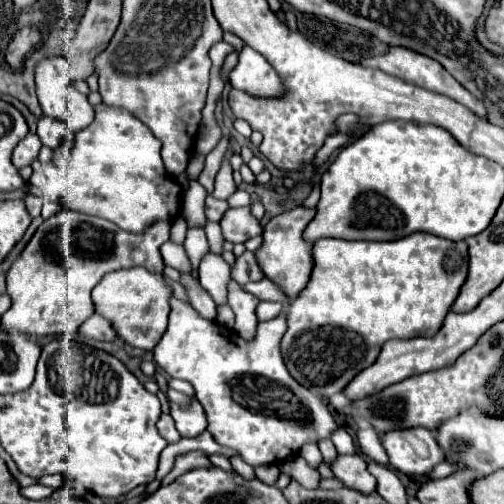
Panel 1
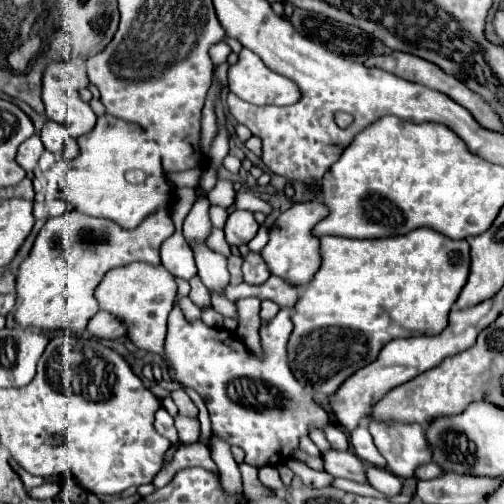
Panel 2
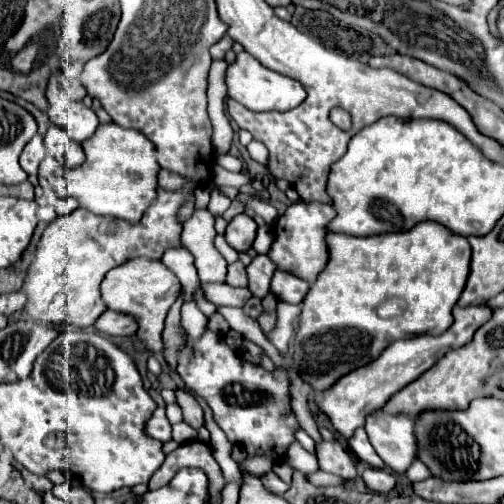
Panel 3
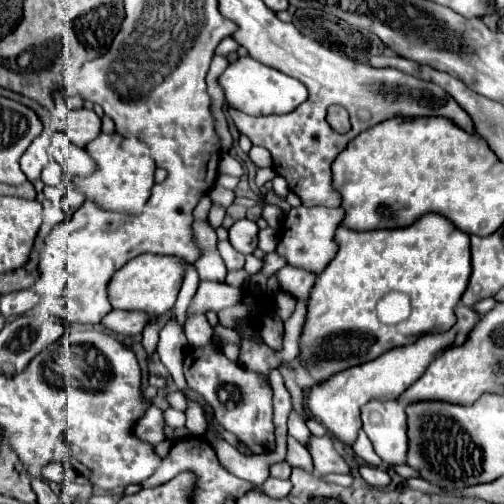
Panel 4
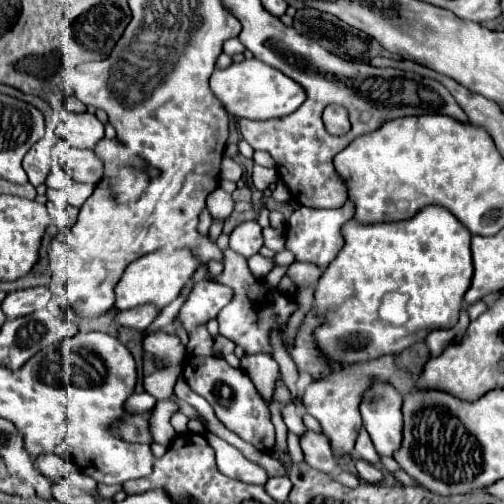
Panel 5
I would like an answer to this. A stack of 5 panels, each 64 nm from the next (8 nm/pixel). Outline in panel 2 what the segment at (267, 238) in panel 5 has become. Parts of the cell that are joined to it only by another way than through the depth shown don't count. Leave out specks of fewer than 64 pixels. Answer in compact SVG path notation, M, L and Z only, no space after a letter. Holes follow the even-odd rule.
M260 226L258 234L248 242L248 248L250 248L252 252L260 252L266 242L268 242L268 228L266 228L266 226Z

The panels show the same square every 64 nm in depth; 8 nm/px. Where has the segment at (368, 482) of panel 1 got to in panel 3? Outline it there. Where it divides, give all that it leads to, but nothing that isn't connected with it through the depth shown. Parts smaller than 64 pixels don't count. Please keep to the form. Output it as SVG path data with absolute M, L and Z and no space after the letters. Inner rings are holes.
M316 444L316 456L320 462L320 470L338 474L342 478L358 478L358 462L346 448L342 448L342 444Z

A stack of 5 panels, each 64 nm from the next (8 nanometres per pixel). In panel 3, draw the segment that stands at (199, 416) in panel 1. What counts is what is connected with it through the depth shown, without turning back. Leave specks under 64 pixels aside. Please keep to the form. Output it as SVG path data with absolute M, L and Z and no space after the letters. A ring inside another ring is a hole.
M178 422L172 426L172 438L178 442L178 444L186 444L190 440L196 440L196 430L186 424L186 422Z

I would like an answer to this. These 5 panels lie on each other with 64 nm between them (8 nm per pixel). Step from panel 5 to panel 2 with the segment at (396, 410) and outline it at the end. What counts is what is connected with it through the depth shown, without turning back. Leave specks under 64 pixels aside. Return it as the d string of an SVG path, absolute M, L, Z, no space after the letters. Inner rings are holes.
M370 422L376 448L384 454L388 468L400 478L412 478L422 464L434 462L432 448L420 424L376 424Z

